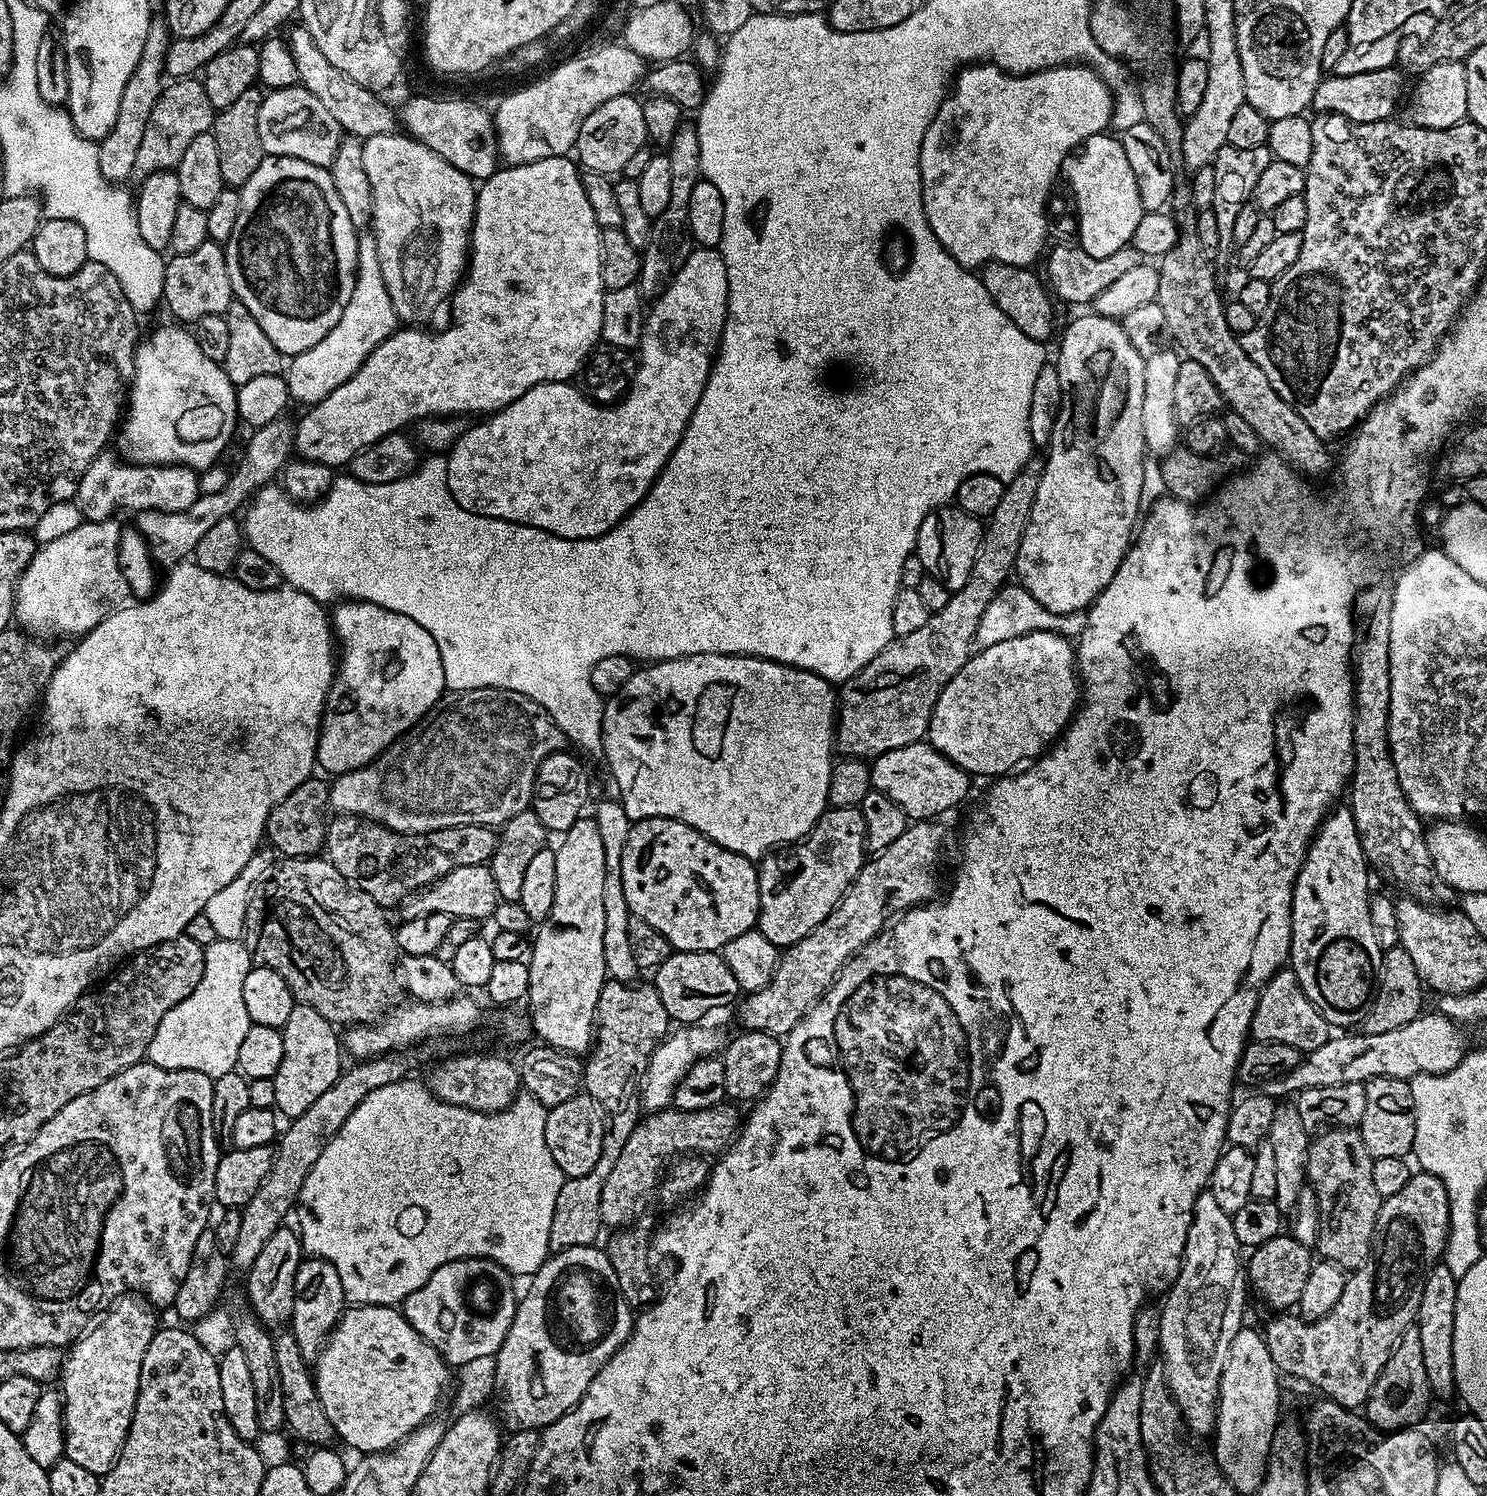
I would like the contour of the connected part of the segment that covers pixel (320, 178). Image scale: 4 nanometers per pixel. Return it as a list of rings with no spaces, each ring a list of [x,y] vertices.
[[[265,155],[261,164],[252,174],[249,180],[239,189],[240,193],[240,209],[238,210],[238,222],[234,222],[234,234],[230,234],[230,238],[224,244],[224,253],[226,254],[226,266],[230,270],[230,286],[232,287],[232,295],[235,299],[242,302],[242,306],[246,306],[246,310],[250,310],[250,314],[254,314],[254,319],[258,321],[258,326],[262,326],[262,331],[266,334],[266,338],[270,338],[270,342],[274,342],[274,346],[278,346],[278,350],[283,352],[285,357],[294,358],[298,354],[302,354],[306,350],[310,350],[310,346],[318,346],[318,342],[322,342],[322,338],[326,338],[326,334],[330,334],[330,330],[334,330],[334,326],[338,322],[338,318],[342,318],[342,310],[346,310],[346,302],[350,302],[350,294],[354,294],[354,282],[356,281],[356,242],[358,239],[358,229],[350,222],[350,214],[346,214],[346,210],[342,207],[342,201],[338,199],[338,190],[334,190],[334,182],[332,174],[328,168],[319,168],[310,162],[302,162],[302,158],[290,158],[289,156],[269,156]]]

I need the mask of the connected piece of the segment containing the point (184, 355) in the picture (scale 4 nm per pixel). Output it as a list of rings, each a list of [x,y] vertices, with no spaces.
[[[176,327],[180,328],[156,328],[145,340],[143,337],[137,343],[126,415],[118,432],[118,452],[123,459],[134,464],[183,464],[186,468],[203,470],[210,467],[227,450],[232,435],[238,429],[237,385],[230,382],[221,365],[202,354],[202,349],[198,347],[198,342],[187,327]]]

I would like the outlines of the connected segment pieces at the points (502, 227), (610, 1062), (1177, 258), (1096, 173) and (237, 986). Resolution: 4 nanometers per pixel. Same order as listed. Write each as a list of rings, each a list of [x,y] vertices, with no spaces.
[[[568,156],[542,158],[529,164],[514,164],[497,167],[496,172],[489,180],[479,185],[476,193],[476,209],[472,219],[472,239],[470,241],[470,255],[466,275],[460,281],[459,288],[452,293],[451,303],[456,303],[456,324],[444,328],[441,332],[424,332],[420,326],[404,326],[387,336],[364,360],[363,366],[348,380],[338,386],[338,390],[329,396],[319,397],[316,404],[301,420],[295,421],[296,447],[295,455],[301,460],[320,462],[330,466],[333,470],[347,465],[348,461],[366,446],[389,436],[391,432],[407,429],[407,424],[429,418],[459,417],[468,418],[471,412],[491,414],[500,411],[510,402],[522,398],[526,390],[539,384],[558,384],[568,382],[579,373],[580,365],[592,355],[594,349],[601,343],[602,330],[602,302],[604,301],[605,286],[602,282],[600,269],[600,224],[594,218],[594,210],[590,210],[590,202],[586,199],[586,190],[582,179],[581,169],[575,159]]]
[[[605,979],[598,994],[596,1023],[594,1025],[594,1043],[582,1064],[583,1091],[600,1109],[604,1122],[602,1154],[594,1162],[590,1174],[567,1177],[561,1183],[556,1200],[552,1202],[552,1221],[550,1238],[546,1241],[552,1252],[561,1252],[567,1248],[592,1246],[602,1231],[600,1222],[600,1203],[602,1185],[606,1183],[606,1174],[610,1174],[626,1138],[642,1119],[640,1086],[644,1071],[660,1041],[670,1032],[670,1021],[658,990],[651,983],[625,982]]]
[[[1177,183],[1176,189],[1172,191],[1170,208],[1179,228],[1179,236],[1173,248],[1159,257],[1160,277],[1158,278],[1158,294],[1155,299],[1155,303],[1162,306],[1162,314],[1166,314],[1167,335],[1171,339],[1172,336],[1176,339],[1175,347],[1187,359],[1198,362],[1198,366],[1202,366],[1202,370],[1206,370],[1206,374],[1210,374],[1214,386],[1220,391],[1223,403],[1227,407],[1229,404],[1240,415],[1241,422],[1246,427],[1253,428],[1272,447],[1269,449],[1273,453],[1283,456],[1297,473],[1303,474],[1305,477],[1313,478],[1312,476],[1322,475],[1328,468],[1329,445],[1320,440],[1318,434],[1314,434],[1314,430],[1310,430],[1310,426],[1306,426],[1306,422],[1302,422],[1302,414],[1298,414],[1294,410],[1294,406],[1290,406],[1290,402],[1284,402],[1278,396],[1277,391],[1266,378],[1265,371],[1247,356],[1243,343],[1238,339],[1236,333],[1230,330],[1230,326],[1226,326],[1225,301],[1220,300],[1220,292],[1216,289],[1218,272],[1213,261],[1205,257],[1202,252],[1202,245],[1196,233],[1198,212],[1192,205],[1191,190],[1187,183]]]
[[[1115,135],[1092,136],[1080,145],[1067,161],[1066,176],[1076,199],[1078,246],[1094,258],[1107,258],[1117,250],[1129,247],[1139,219],[1145,213],[1142,198],[1138,198],[1138,182],[1130,170],[1130,161]]]
[[[216,939],[205,947],[201,982],[154,1030],[147,1054],[151,1063],[170,1070],[198,1070],[213,1078],[235,1069],[242,1038],[246,1038],[246,1030],[253,1023],[250,1014],[246,1014],[243,983],[254,965],[251,949],[243,944],[240,940]]]

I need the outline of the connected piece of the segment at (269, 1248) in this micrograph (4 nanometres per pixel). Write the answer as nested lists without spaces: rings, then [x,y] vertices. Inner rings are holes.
[[[281,1226],[270,1234],[266,1246],[254,1262],[254,1266],[246,1273],[248,1292],[246,1299],[255,1314],[269,1330],[279,1329],[287,1325],[292,1319],[294,1310],[294,1274],[298,1274],[298,1266],[305,1259],[304,1245],[300,1239],[299,1231],[295,1227]],[[279,1324],[284,1324],[280,1325]]]

